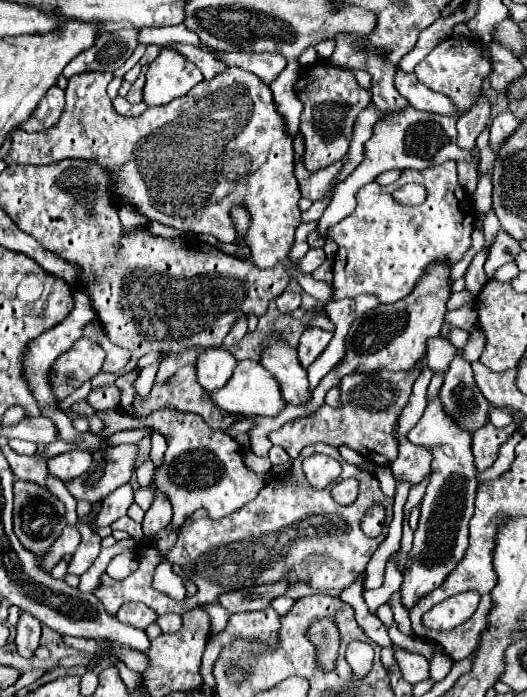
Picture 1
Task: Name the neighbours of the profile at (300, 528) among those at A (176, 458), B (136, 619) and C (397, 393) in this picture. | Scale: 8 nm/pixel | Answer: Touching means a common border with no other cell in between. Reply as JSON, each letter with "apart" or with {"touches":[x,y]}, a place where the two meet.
{"A":{"touches":[217,519]},"B":{"touches":[139,602]},"C":{"touches":[314,444]}}

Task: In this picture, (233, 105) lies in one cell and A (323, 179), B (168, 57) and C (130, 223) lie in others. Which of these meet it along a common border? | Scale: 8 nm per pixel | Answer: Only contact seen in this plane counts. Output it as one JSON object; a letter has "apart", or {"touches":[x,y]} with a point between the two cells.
{"A":{"touches":[296,180]},"B":{"touches":[177,97]},"C":{"touches":[135,211]}}

